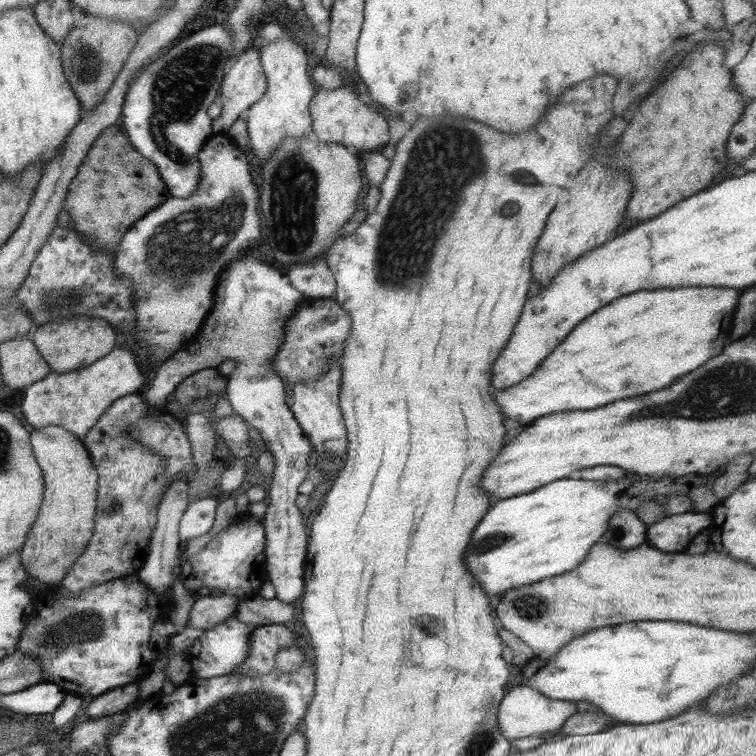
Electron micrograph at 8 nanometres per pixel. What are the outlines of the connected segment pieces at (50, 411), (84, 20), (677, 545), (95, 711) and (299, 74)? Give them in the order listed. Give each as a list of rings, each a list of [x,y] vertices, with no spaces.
[[[114,347],[109,354],[103,355],[103,358],[89,366],[61,373],[51,371],[45,378],[26,387],[25,398],[21,404],[25,416],[23,423],[29,429],[59,426],[82,440],[116,398],[128,393],[135,394],[142,382],[143,377],[133,355],[129,351]]]
[[[87,14],[76,15],[73,28],[59,47],[63,74],[83,111],[95,108],[104,99],[121,72],[136,40],[137,25],[133,23],[107,20]]]
[[[685,512],[667,515],[663,520],[646,527],[646,542],[661,552],[683,552],[703,529],[708,529],[711,513]]]
[[[138,682],[117,686],[88,701],[87,718],[105,717],[125,711],[129,704],[138,703]]]
[[[287,35],[260,49],[260,65],[266,78],[266,92],[246,110],[244,119],[248,145],[262,164],[269,161],[271,153],[283,139],[295,139],[312,133],[308,104],[316,88],[307,75],[306,53]]]

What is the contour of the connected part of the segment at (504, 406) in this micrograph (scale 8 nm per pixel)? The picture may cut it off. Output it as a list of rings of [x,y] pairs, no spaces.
[[[657,288],[639,290],[621,296],[607,306],[595,310],[583,322],[579,322],[569,334],[549,353],[547,358],[519,384],[495,394],[493,402],[500,407],[506,422],[526,426],[529,422],[551,414],[567,410],[591,410],[613,400],[645,394],[669,386],[673,378],[691,372],[707,358],[721,352],[731,330],[733,312],[737,306],[739,292],[735,288]]]

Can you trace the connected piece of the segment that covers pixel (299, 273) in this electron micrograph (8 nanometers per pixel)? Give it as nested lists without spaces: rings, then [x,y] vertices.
[[[323,256],[313,258],[303,264],[297,264],[286,274],[291,286],[297,289],[303,298],[332,298],[336,289],[335,279],[327,269]]]

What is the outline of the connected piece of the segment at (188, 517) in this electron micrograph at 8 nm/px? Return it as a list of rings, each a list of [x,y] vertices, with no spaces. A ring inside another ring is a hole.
[[[211,497],[199,499],[184,510],[178,524],[178,535],[184,544],[190,538],[205,534],[214,523],[216,503]]]

